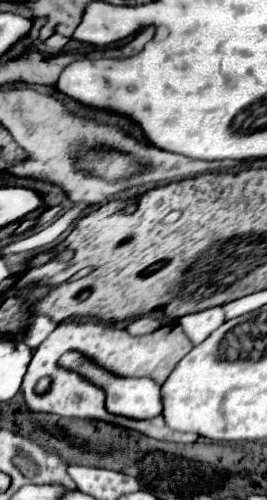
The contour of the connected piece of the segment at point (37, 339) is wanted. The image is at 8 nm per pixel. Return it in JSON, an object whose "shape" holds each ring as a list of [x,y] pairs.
{"shape":[[[37,315],[37,317],[31,317],[29,319],[29,325],[25,329],[25,333],[21,335],[19,341],[23,341],[25,345],[29,345],[31,349],[37,347],[53,329],[57,327],[57,323],[53,323],[49,317],[45,315]]]}

